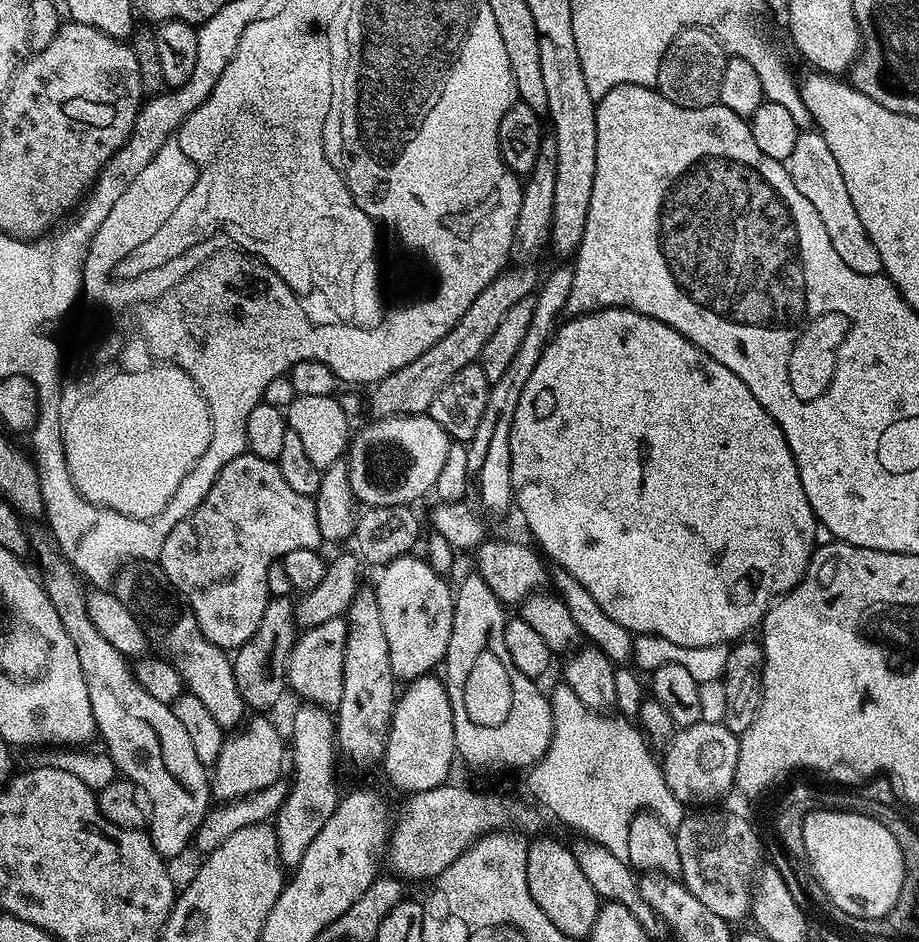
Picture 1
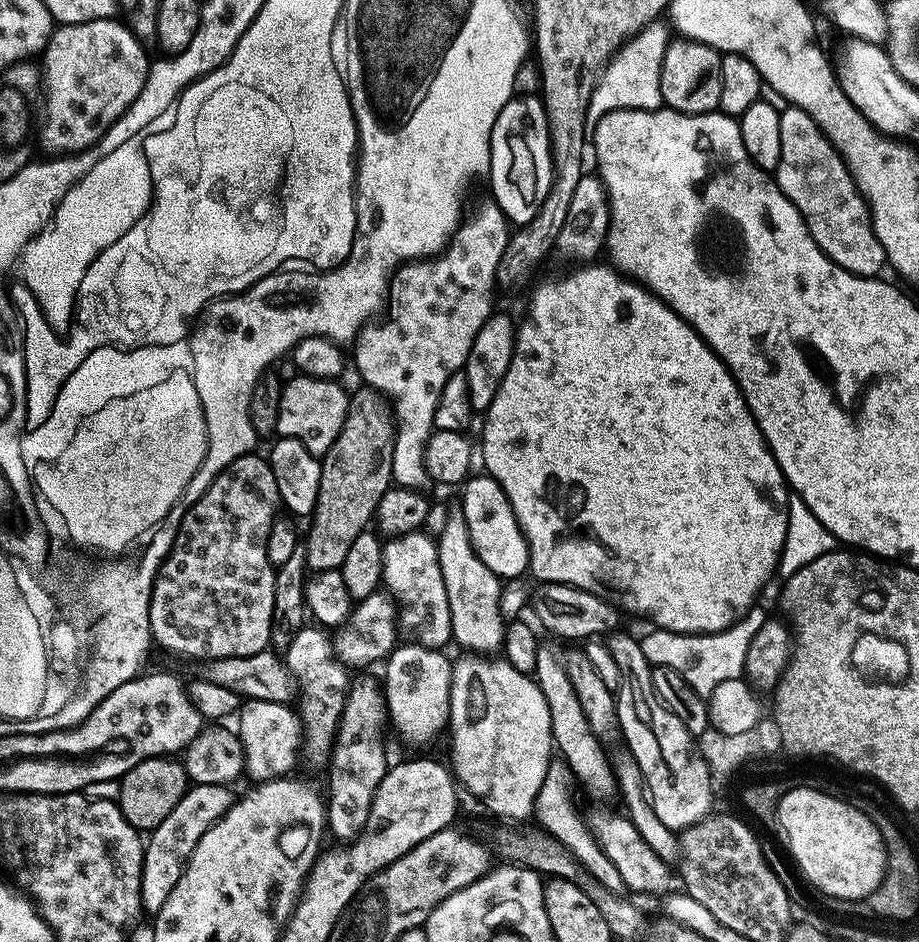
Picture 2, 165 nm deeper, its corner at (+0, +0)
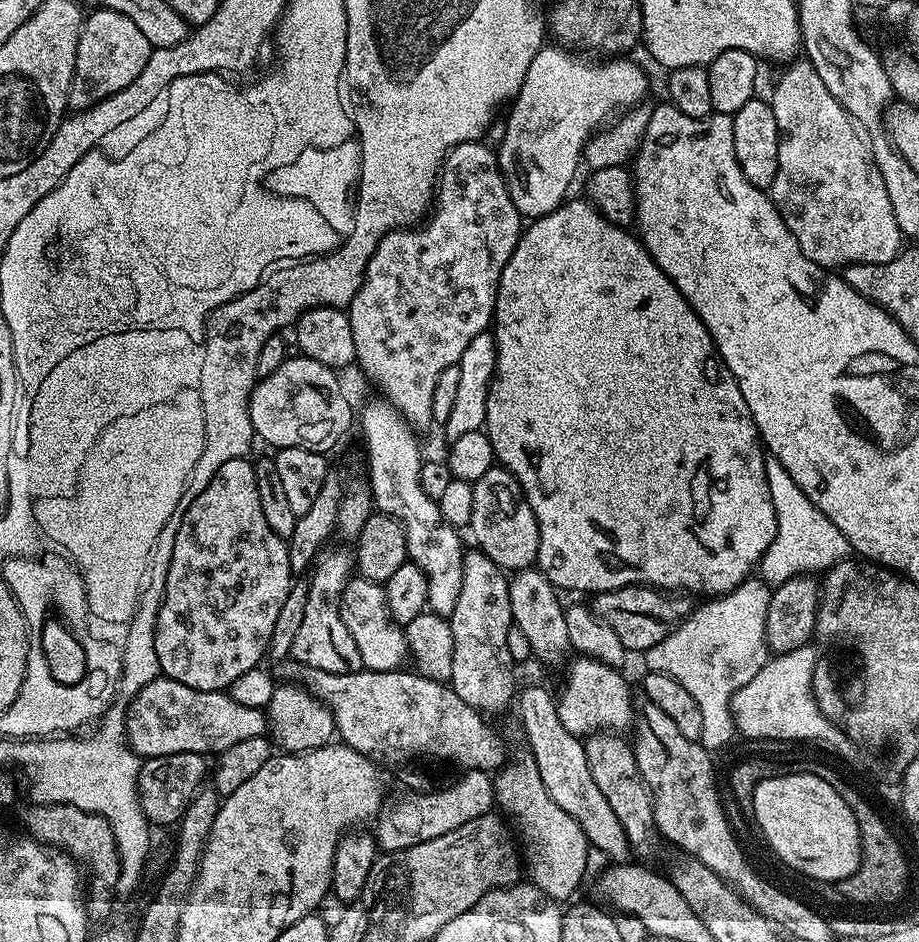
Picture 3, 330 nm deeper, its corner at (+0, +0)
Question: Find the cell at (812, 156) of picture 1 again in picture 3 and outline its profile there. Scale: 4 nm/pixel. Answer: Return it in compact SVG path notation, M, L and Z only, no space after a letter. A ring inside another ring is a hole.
M797 58L787 65L776 89L770 95L774 122L778 122L778 174L770 189L776 212L786 222L790 234L798 242L802 254L829 270L840 270L850 264L885 264L902 251L900 227L886 194L886 182L878 174L872 149L848 112L826 90L818 70L806 58Z

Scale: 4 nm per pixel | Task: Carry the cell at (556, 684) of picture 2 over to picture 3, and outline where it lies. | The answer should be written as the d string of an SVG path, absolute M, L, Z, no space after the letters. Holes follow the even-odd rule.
M535 567L522 568L511 573L508 581L510 592L510 610L514 627L522 630L526 642L530 642L530 650L535 659L544 664L552 664L564 655L569 655L568 639L566 638L565 605L560 604L558 589L545 578L543 572Z

